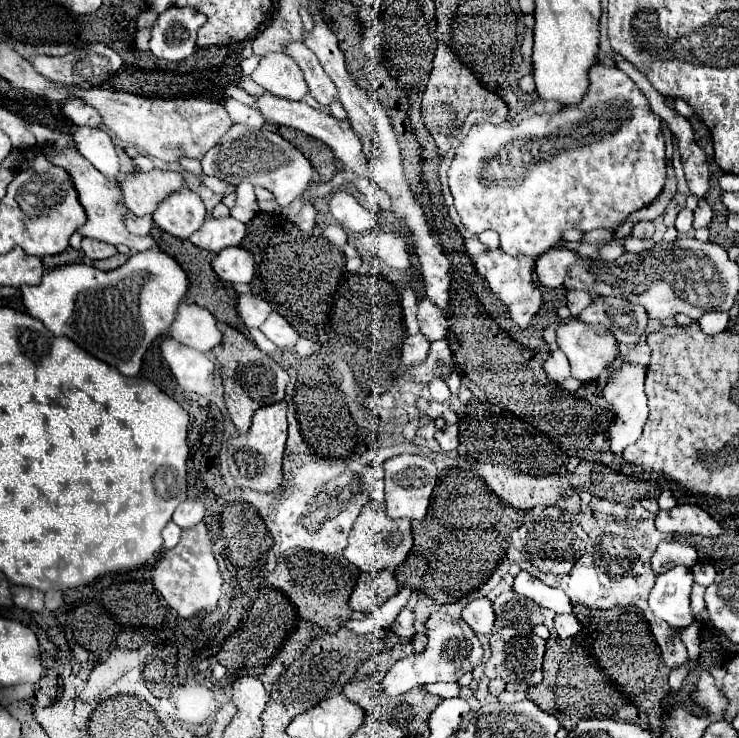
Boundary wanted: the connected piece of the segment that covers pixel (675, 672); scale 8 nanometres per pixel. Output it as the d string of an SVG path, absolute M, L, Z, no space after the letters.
M693 661L688 663L688 665L674 667L674 669L670 671L670 689L672 689L672 691L678 691L680 685L682 685L682 681L684 681L684 677L688 675L688 671L695 668L697 665L698 661Z

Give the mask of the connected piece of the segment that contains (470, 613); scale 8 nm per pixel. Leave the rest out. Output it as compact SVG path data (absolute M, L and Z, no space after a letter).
M480 597L464 607L462 619L474 629L474 633L492 633L494 627L494 609L490 599Z

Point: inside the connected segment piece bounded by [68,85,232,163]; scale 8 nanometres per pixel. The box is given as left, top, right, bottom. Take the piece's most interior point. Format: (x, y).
(168, 129)

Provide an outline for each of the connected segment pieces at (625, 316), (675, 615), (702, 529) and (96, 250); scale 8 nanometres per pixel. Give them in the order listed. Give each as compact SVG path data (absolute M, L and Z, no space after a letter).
M600 295L594 297L592 303L586 309L580 311L578 319L584 321L584 323L600 323L600 325L604 325L608 331L612 331L612 335L616 337L618 343L626 343L626 345L638 343L640 337L644 335L646 325L648 325L648 315L646 315L644 307L640 307L636 303L628 303L622 297L600 297Z
M672 567L658 575L650 593L650 609L656 617L664 619L674 629L684 629L694 623L690 609L692 571L688 567Z
M680 503L670 511L658 511L656 529L662 533L692 533L704 537L718 537L720 525L694 503Z
M88 237L82 239L82 251L90 259L106 259L106 257L116 255L116 247L114 245L108 245L108 243L98 241L98 239L88 239Z

